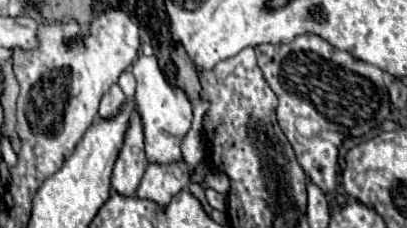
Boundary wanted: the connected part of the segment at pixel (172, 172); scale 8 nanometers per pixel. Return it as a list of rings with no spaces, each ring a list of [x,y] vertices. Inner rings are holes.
[[[185,160],[169,164],[147,164],[147,170],[137,188],[137,196],[167,206],[171,196],[189,184],[189,170],[191,168],[185,164]]]

